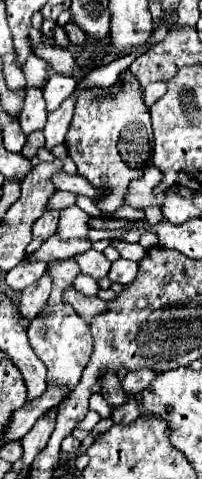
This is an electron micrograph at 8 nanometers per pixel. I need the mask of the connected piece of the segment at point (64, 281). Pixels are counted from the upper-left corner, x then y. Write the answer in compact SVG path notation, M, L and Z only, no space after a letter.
M64 259L48 263L48 271L52 275L52 295L42 313L28 327L28 339L40 361L48 367L48 387L62 385L72 391L92 355L92 335L88 323L72 309L72 305L62 303L62 291L72 287L72 281L80 269L74 259Z

